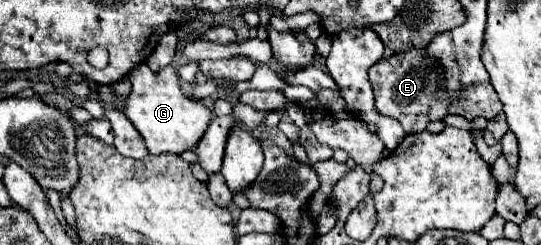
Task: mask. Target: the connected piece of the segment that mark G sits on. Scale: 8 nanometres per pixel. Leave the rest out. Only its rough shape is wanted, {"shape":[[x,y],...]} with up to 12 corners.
{"shape":[[172,65],[132,73],[122,113],[150,153],[202,139],[210,109]]}

